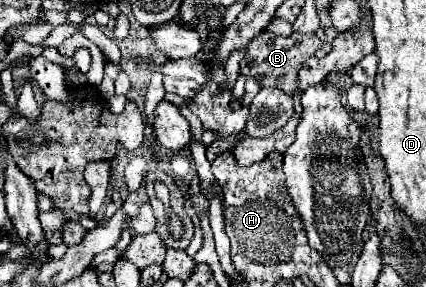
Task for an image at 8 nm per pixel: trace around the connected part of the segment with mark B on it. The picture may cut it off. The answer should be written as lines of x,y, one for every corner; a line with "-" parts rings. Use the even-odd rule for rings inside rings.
261,32
257,38
251,40
251,44
247,46
247,54
241,60
241,74
245,76
265,76
263,78
263,86
273,86
279,88
285,94
291,94
291,98
299,96
301,90
297,86
297,74
301,70
301,66
305,64
305,60
309,60
317,50
321,48
321,40
315,34
299,34
295,32
289,38
281,38
275,36
273,32

